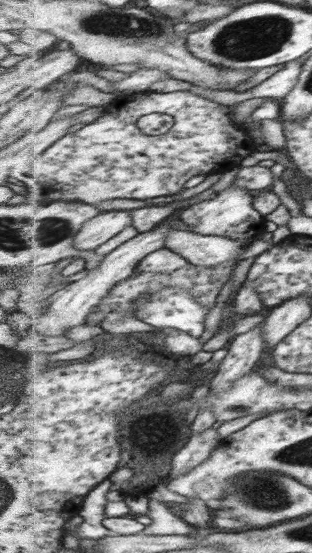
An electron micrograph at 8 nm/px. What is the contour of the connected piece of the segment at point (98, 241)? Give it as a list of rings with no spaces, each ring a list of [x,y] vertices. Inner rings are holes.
[[[129,211],[102,212],[90,219],[74,237],[74,246],[81,251],[97,249],[115,235],[119,235],[125,227],[132,225],[133,218]]]

